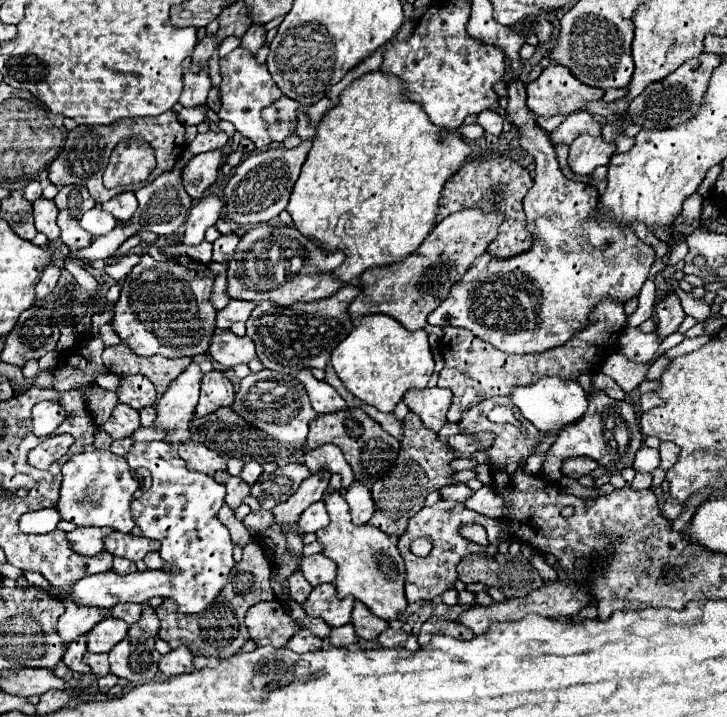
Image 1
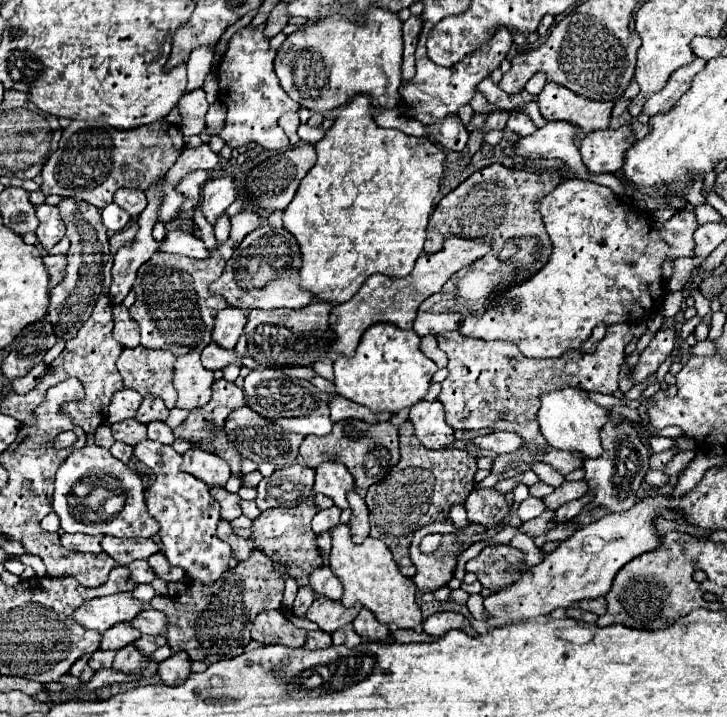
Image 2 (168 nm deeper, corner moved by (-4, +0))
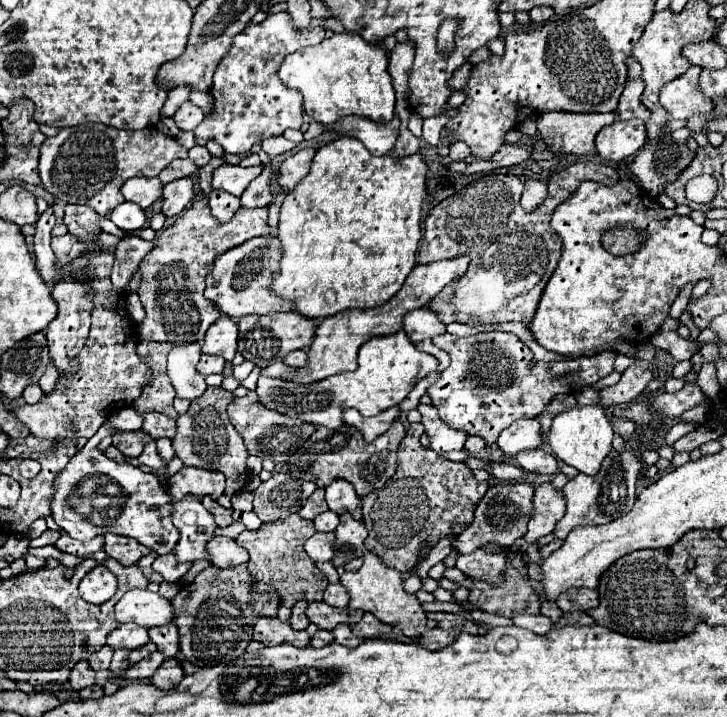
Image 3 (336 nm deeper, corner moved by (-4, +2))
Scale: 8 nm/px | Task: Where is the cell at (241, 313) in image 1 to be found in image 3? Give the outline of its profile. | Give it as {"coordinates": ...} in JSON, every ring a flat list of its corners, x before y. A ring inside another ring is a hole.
{"coordinates":[[221,314,221,318,205,334,203,352,223,356,227,362,231,362,237,354,237,336,239,336,237,322]]}

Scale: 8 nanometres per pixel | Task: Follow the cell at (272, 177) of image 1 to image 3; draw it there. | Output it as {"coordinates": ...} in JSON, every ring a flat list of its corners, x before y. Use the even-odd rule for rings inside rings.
{"coordinates":[[303,148,287,156,287,160,283,160,277,174,277,184,281,186,283,192,291,192,309,174,313,156,315,156,313,148]]}

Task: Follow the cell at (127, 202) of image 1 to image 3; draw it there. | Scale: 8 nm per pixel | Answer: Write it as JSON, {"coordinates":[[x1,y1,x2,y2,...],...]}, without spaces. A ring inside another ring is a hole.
{"coordinates":[[131,178,121,186,121,194,125,200,139,204,143,210,161,198,161,182,159,178]]}

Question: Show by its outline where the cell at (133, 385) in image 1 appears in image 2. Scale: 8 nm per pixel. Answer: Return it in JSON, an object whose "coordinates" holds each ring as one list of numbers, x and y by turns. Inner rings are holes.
{"coordinates":[[145,398,141,402,141,408,137,410,137,416,135,420,141,422,141,424,149,424,149,422,165,422,169,416,169,410,165,408,165,404,159,400,159,398]]}

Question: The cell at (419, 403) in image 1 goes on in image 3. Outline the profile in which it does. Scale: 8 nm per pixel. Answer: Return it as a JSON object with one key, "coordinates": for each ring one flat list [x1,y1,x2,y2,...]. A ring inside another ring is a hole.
{"coordinates":[[419,404,417,410,421,412,421,424,425,426,425,432,429,436,429,448,437,454,445,454,451,450,463,450,467,434,461,430,449,428,445,422,441,422,437,408,433,404]]}

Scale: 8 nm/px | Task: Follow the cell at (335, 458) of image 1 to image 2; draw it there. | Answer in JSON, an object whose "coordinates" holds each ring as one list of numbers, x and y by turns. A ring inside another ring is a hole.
{"coordinates":[[323,462,315,470,315,492,321,492,329,496,337,508,345,510,347,504,347,492,355,490,353,476,343,468,341,462]]}

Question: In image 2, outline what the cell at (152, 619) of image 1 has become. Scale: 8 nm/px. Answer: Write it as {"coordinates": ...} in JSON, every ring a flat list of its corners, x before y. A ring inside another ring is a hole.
{"coordinates":[[141,636,135,646,139,652,145,652,145,656,151,656,157,648,161,648,163,644,167,644,167,640,163,636]]}

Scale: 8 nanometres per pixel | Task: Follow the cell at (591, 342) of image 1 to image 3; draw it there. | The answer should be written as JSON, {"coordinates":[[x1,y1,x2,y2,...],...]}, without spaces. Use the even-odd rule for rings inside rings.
{"coordinates":[[483,332,475,334,469,338,457,338,453,334,441,334,433,338,433,344,441,350,445,350,451,356,451,364,447,370,441,372,441,378,435,386,427,390,431,396,433,404,439,410,439,418,447,424,453,426,455,430,463,430,467,434,477,434,481,436,487,444,493,444,501,430,511,426,511,422,521,420,521,418,535,418,539,416,545,406,557,396,557,394,567,394,567,392,579,392,585,386,597,384,601,378,613,372,613,364,617,358,617,352,605,350,595,356,583,356,573,362,537,362,533,358,533,352,527,348,523,340,519,340,515,334,507,332]]}

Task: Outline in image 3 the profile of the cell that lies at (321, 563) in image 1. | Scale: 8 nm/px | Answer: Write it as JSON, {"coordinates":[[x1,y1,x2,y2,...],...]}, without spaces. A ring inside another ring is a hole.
{"coordinates":[[329,584,327,586,327,594,325,594,325,602,331,606,339,606,345,608,349,602,349,594,341,584]]}

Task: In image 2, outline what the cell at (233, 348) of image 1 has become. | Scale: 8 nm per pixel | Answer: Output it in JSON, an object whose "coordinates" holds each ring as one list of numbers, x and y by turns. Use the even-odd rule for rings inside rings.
{"coordinates":[[207,344,205,348,203,348,203,352,201,352,201,362,203,362,203,366,207,368,207,370,223,370,227,364,231,364,231,362,235,362,237,360,237,356,235,356,235,350,223,350,223,348,219,348,217,344]]}

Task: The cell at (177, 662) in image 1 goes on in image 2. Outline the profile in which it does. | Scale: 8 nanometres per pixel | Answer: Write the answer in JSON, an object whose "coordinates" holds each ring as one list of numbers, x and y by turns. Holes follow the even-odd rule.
{"coordinates":[[177,652,171,658,163,660,157,666,157,674,159,674,161,682,167,686,183,684,183,680,189,678,189,674,191,674,191,660,189,660,187,652]]}

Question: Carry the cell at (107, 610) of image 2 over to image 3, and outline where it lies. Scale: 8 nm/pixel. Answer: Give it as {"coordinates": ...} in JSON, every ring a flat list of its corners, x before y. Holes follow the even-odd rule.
{"coordinates":[[129,590,115,604,117,622,135,622,139,626,163,626,173,620,173,608,167,598,149,590]]}

